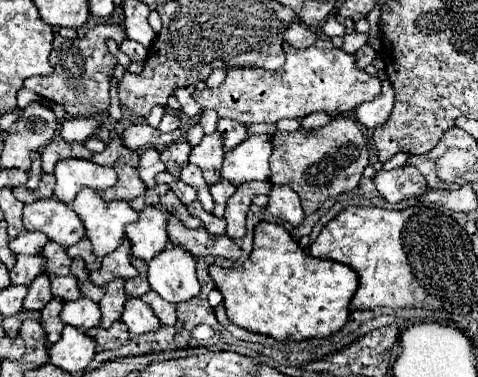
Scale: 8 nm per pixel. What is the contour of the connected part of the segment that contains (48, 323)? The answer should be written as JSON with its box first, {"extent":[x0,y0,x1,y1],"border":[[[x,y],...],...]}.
{"extent":[40,300,64,346],"border":[[[50,300],[44,308],[42,308],[42,318],[40,318],[40,324],[44,328],[44,334],[46,334],[46,342],[48,346],[54,344],[56,340],[60,340],[62,336],[62,330],[64,330],[64,324],[60,320],[60,308],[64,306],[64,302],[60,300]]]}

